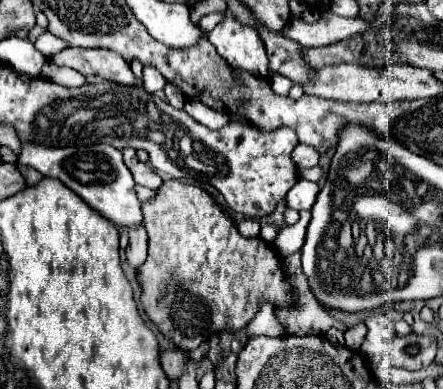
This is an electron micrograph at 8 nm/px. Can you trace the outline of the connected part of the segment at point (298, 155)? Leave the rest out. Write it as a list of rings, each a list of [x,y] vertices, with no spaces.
[[[300,143],[294,149],[292,159],[294,159],[294,163],[296,163],[298,169],[302,169],[302,167],[314,167],[314,165],[318,165],[318,151],[314,151],[310,145],[302,145]]]

